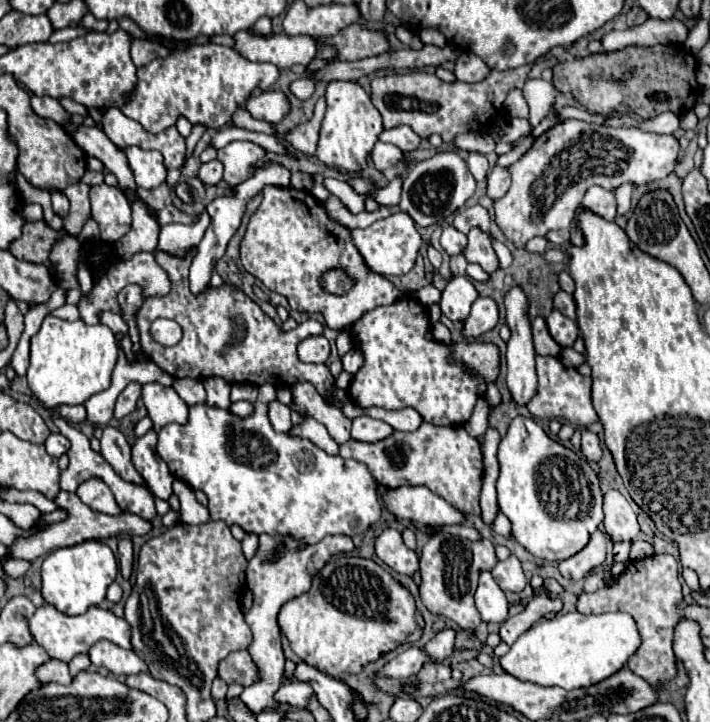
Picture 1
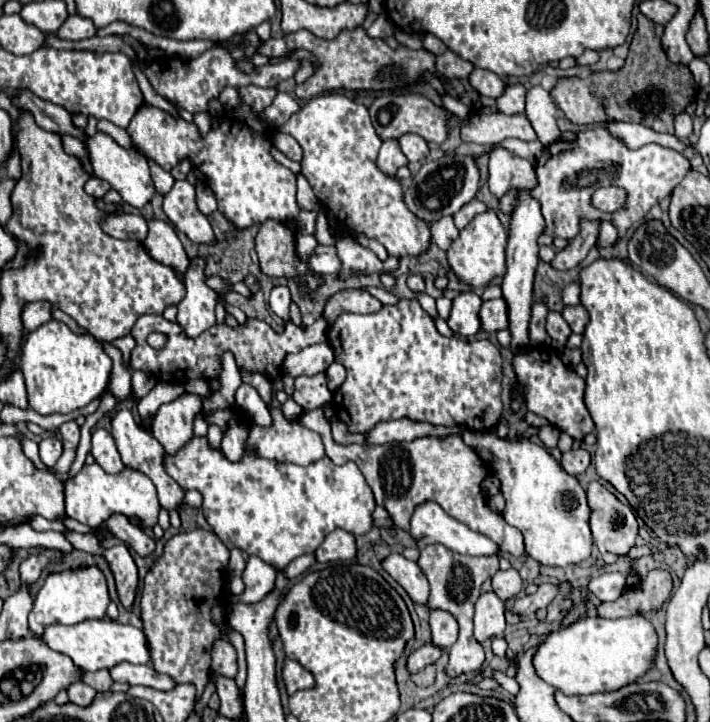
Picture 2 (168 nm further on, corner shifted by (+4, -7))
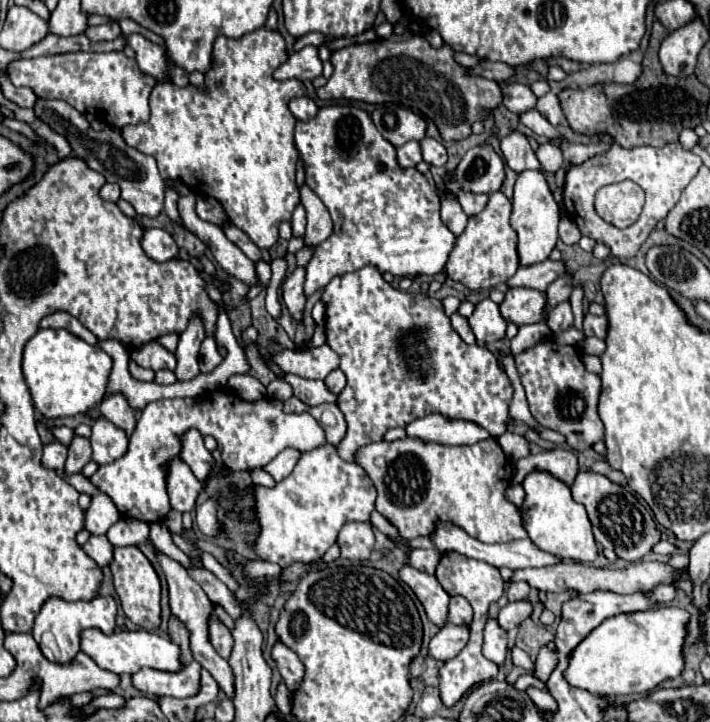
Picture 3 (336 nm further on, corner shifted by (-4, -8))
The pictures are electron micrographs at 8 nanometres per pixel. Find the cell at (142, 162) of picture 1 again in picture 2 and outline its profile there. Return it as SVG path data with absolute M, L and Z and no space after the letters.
M97 132L93 138L85 138L85 146L87 146L87 152L89 152L89 162L91 162L91 168L93 168L93 176L97 176L101 180L107 180L111 184L111 188L117 190L127 204L131 204L133 208L143 208L153 198L155 186L153 186L153 180L151 180L149 164L143 156L139 156L133 150L121 148L105 132Z

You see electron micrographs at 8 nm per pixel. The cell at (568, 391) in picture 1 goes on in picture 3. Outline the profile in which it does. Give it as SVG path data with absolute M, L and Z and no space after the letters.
M543 341L533 349L515 355L515 365L527 393L529 409L539 425L563 433L571 449L577 451L589 449L603 439L603 423L597 415L601 379L585 369L575 347Z

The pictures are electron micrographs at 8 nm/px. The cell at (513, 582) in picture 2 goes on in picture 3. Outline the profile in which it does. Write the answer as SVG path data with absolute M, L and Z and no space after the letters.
M513 581L513 583L509 583L509 587L507 587L507 599L509 601L521 601L521 599L527 599L527 595L529 595L529 583L527 581Z

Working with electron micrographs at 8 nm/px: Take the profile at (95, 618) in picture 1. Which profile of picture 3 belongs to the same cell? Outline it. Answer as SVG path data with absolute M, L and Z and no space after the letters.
M83 629L81 631L81 651L85 655L89 655L101 669L107 669L111 673L135 673L141 667L151 667L151 669L159 669L159 671L179 671L181 669L181 661L179 661L179 649L177 645L173 645L167 637L159 637L157 633L139 629L139 631L127 631L127 629L119 629L113 633L103 633L101 629Z

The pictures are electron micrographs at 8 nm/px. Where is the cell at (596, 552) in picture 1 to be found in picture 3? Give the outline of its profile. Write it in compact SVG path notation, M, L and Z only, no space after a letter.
M515 601L515 603L507 603L501 611L499 611L499 617L497 617L497 623L509 631L513 627L517 627L523 619L531 617L533 613L533 603L531 601Z

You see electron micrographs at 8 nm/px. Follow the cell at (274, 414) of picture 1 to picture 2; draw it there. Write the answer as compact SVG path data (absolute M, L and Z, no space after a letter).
M241 384L235 392L235 410L253 424L271 426L269 406L261 400L257 390L249 384Z

